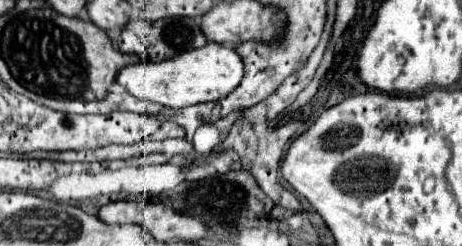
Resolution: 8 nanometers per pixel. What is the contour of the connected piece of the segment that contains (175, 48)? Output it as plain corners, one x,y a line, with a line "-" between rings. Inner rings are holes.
166,17
154,23
148,21
128,21
124,25
124,29
120,31
120,35
114,39
114,45
118,51
122,53
138,53
144,55
148,61
162,61
168,59
176,53
182,53
186,49
196,49
206,45
206,37
198,27
198,21
194,19
186,19
186,17

